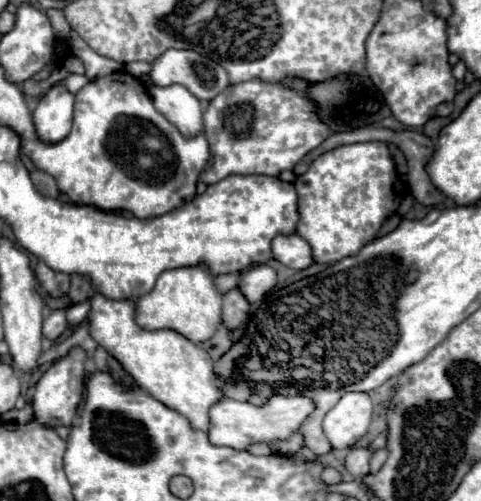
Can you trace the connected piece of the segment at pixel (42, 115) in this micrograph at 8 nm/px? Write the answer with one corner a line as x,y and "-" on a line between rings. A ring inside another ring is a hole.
53,85
41,97
33,111
33,123
43,143
59,143
69,135
73,125
73,103
75,97
63,85

